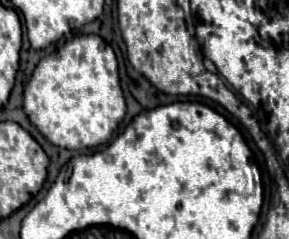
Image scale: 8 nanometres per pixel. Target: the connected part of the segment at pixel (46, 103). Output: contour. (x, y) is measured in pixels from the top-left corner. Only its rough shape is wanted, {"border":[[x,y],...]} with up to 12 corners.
{"border":[[113,48],[45,56],[23,110],[55,146],[107,144],[125,116]]}

